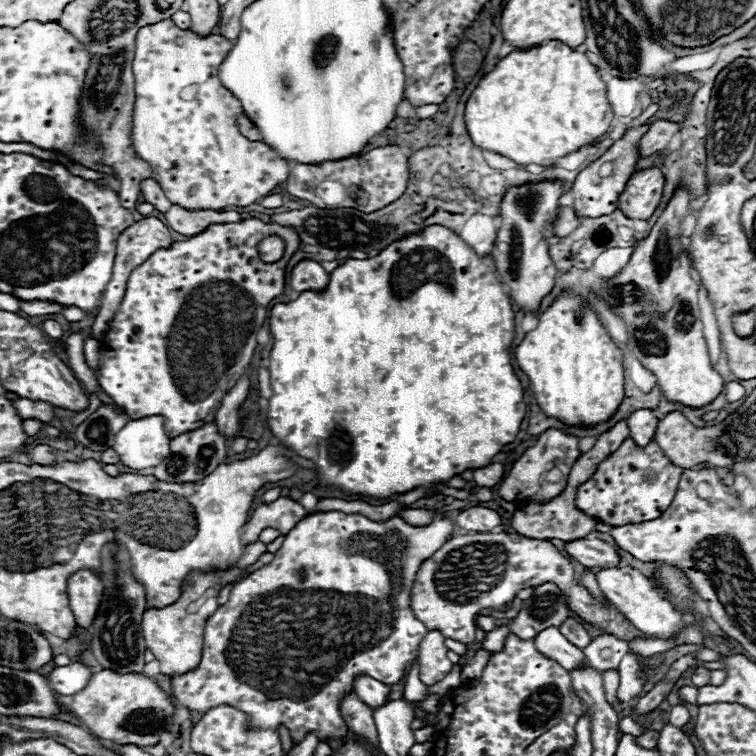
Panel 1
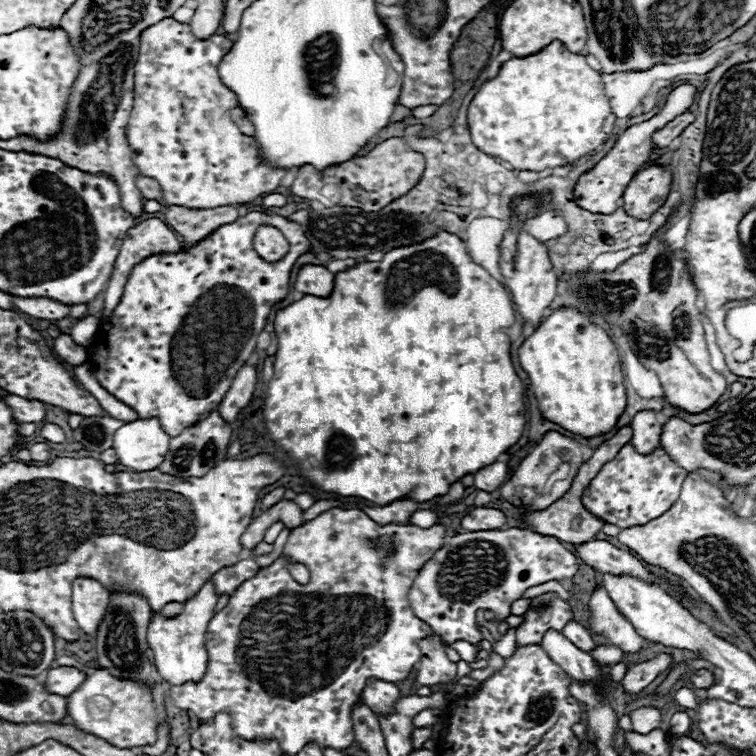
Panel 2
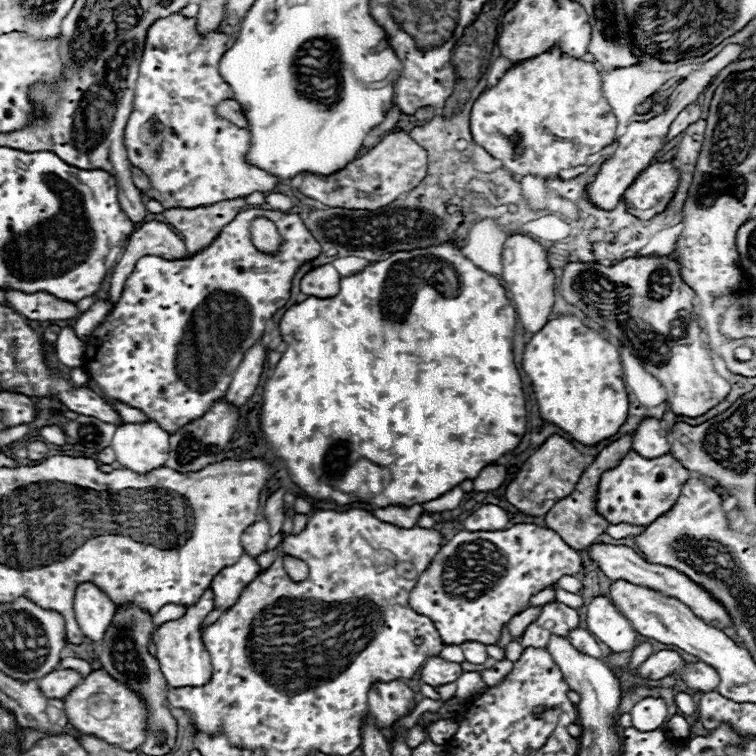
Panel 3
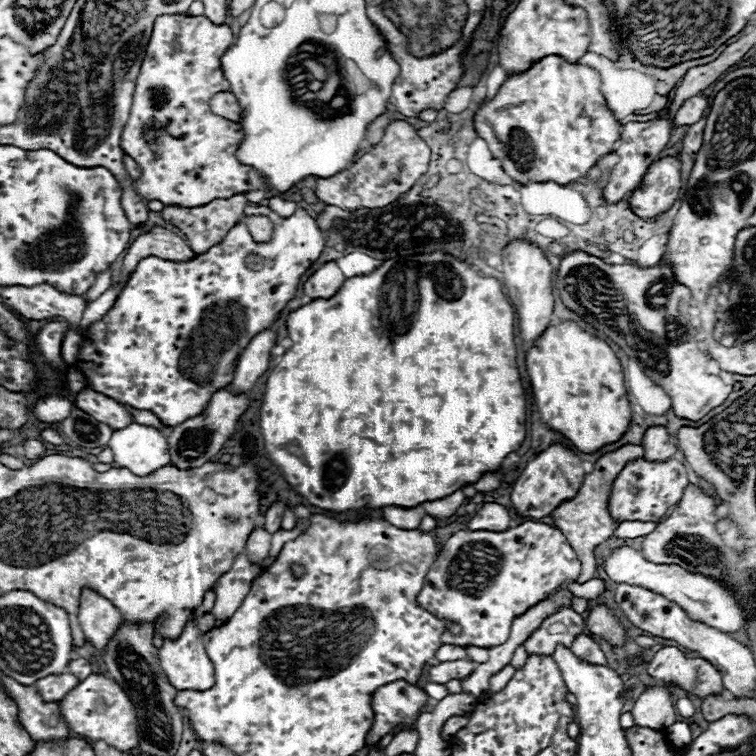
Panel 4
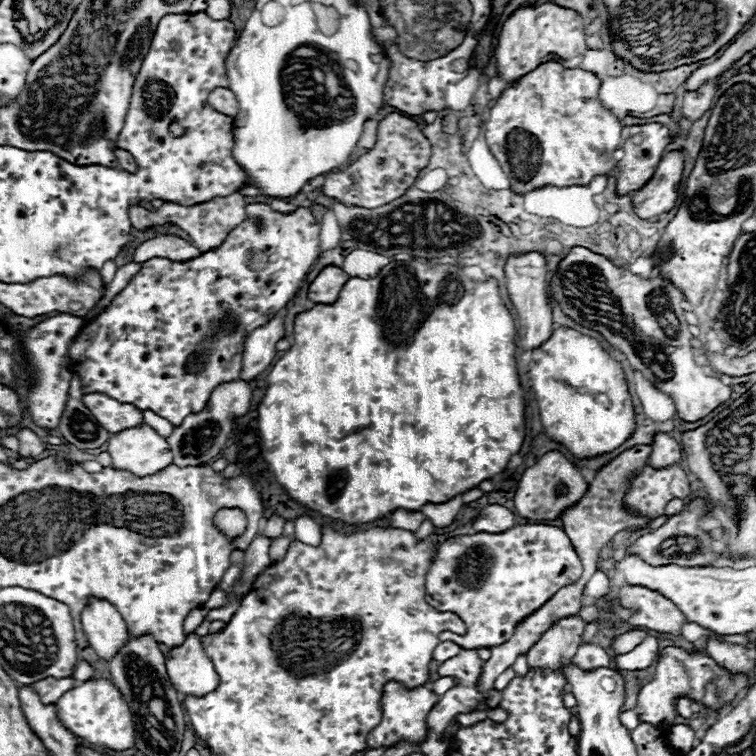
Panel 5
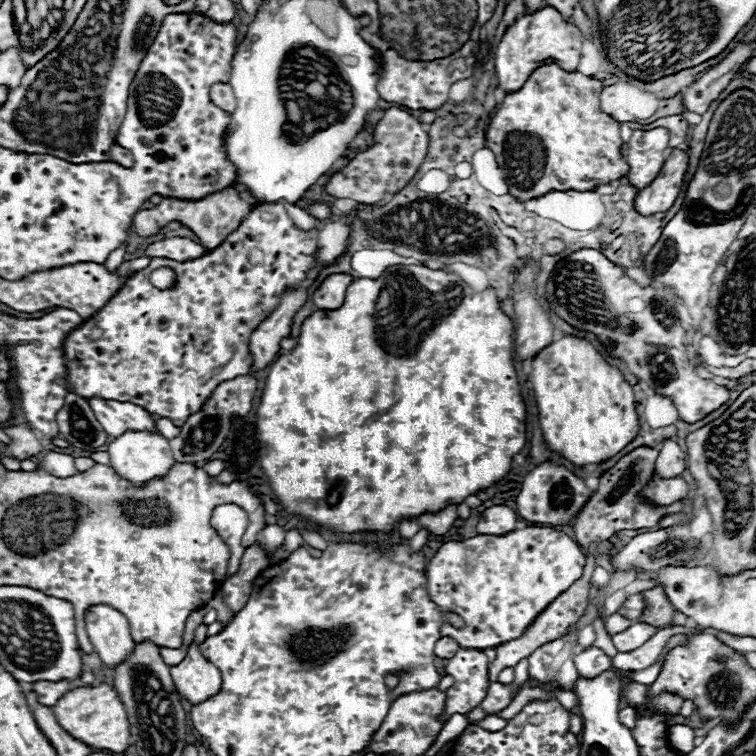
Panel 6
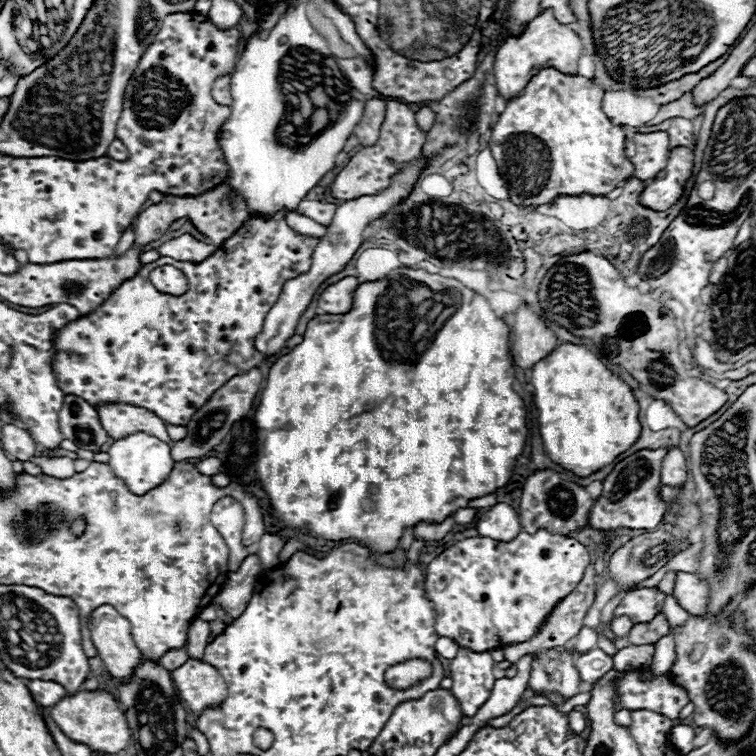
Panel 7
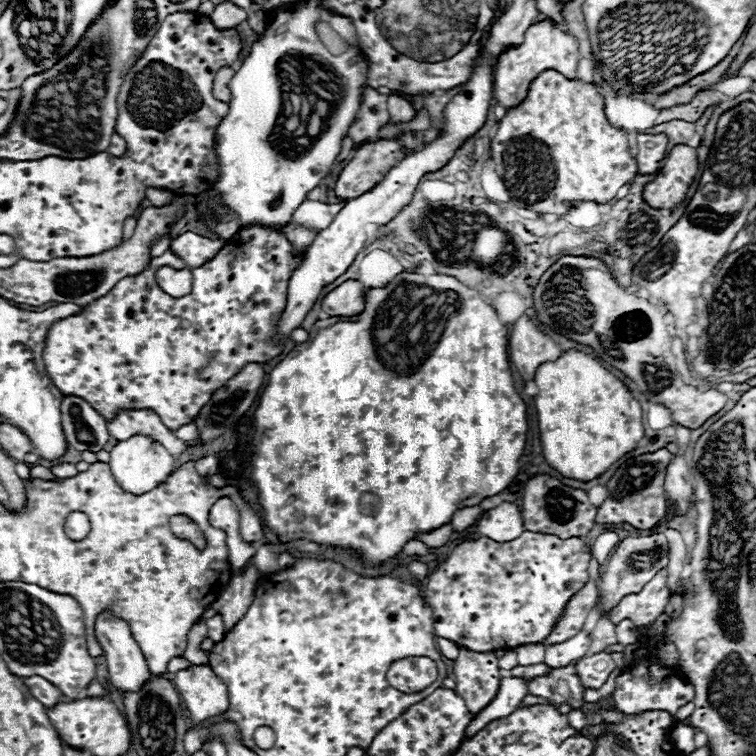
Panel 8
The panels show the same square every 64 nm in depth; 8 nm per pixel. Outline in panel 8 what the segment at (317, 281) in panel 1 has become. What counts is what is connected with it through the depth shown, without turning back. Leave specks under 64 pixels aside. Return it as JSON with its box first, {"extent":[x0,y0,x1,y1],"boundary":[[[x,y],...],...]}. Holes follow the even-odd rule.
{"extent":[322,280,364,316],"boundary":[[[346,280],[322,298],[322,310],[328,316],[354,316],[364,310],[364,284],[360,280]]]}

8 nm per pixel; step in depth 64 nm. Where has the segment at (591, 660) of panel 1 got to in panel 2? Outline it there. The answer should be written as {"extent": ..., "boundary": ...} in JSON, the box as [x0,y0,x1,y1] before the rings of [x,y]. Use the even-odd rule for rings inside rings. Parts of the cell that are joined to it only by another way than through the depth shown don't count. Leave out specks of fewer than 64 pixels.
{"extent":[590,642,622,666],"boundary":[[[604,642],[604,644],[598,644],[590,656],[596,660],[596,664],[600,666],[612,666],[612,664],[618,664],[622,662],[622,648],[618,646],[612,646],[610,642]]]}

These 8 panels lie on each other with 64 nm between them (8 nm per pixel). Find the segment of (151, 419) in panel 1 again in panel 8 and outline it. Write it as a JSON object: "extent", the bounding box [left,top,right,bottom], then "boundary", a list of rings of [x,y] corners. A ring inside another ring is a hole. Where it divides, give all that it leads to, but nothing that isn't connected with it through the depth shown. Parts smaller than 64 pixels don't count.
{"extent":[110,436,174,494],"boundary":[[[132,436],[128,440],[118,442],[112,450],[110,450],[110,470],[114,474],[114,478],[118,480],[118,484],[128,490],[130,494],[146,494],[152,488],[156,488],[158,484],[162,484],[172,472],[174,472],[174,456],[156,440],[148,438],[148,436]]]}

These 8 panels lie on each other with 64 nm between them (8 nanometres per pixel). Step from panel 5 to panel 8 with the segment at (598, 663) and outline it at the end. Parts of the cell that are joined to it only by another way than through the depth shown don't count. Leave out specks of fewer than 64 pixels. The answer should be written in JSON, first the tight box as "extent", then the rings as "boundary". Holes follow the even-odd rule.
{"extent":[576,652,616,688],"boundary":[[[598,652],[592,656],[582,656],[576,662],[576,672],[580,674],[580,682],[584,688],[600,688],[610,672],[616,668],[612,656],[608,652]]]}

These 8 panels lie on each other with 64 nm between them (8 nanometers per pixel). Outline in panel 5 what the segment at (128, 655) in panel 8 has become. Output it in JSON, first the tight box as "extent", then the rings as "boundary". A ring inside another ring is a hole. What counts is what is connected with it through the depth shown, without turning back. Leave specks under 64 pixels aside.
{"extent":[80,596,128,660],"boundary":[[[90,596],[80,614],[80,622],[90,646],[104,660],[112,658],[116,650],[128,640],[124,618],[108,600],[98,600]]]}

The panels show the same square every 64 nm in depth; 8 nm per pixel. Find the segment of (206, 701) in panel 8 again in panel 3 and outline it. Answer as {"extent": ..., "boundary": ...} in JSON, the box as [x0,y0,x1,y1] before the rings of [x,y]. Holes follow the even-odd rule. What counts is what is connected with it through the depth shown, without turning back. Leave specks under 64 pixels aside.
{"extent":[152,590,214,688],"boundary":[[[204,590],[200,600],[194,606],[188,606],[188,612],[178,618],[160,624],[152,632],[152,644],[156,646],[156,660],[160,664],[160,672],[166,678],[168,686],[172,688],[182,688],[182,686],[204,686],[210,680],[212,674],[212,664],[210,656],[204,648],[202,634],[204,634],[204,620],[206,616],[214,610],[214,594],[212,590]]]}

